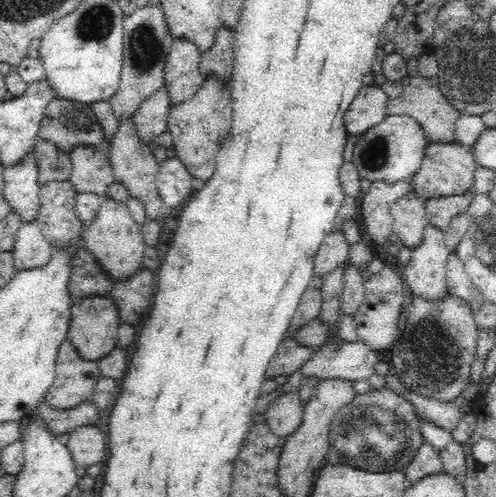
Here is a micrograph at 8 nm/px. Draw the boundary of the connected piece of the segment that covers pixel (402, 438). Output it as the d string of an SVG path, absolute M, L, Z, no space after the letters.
M376 389L358 394L336 412L330 426L330 439L327 462L350 464L370 472L404 470L424 442L421 421L412 403L392 390Z

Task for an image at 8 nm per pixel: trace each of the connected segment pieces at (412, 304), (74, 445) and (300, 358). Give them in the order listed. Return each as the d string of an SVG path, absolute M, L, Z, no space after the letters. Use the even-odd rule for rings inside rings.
M446 294L440 300L412 296L406 304L406 329L390 347L393 373L406 389L422 396L453 401L471 383L479 327L466 300Z
M98 425L76 428L70 433L67 447L78 466L98 464L106 458L106 436Z
M293 338L285 339L268 366L266 378L286 375L302 369L302 366L313 356L315 349L317 348L303 346Z

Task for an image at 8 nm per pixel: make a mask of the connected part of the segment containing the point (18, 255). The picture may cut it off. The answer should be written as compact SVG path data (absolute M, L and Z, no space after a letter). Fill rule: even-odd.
M37 219L24 221L17 230L12 250L16 270L43 267L48 261L53 246L42 233Z

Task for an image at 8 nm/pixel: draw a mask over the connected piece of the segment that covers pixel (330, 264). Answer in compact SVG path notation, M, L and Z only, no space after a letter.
M333 230L329 232L320 244L320 248L314 260L314 275L324 276L334 270L349 257L351 244L346 241L344 231Z

